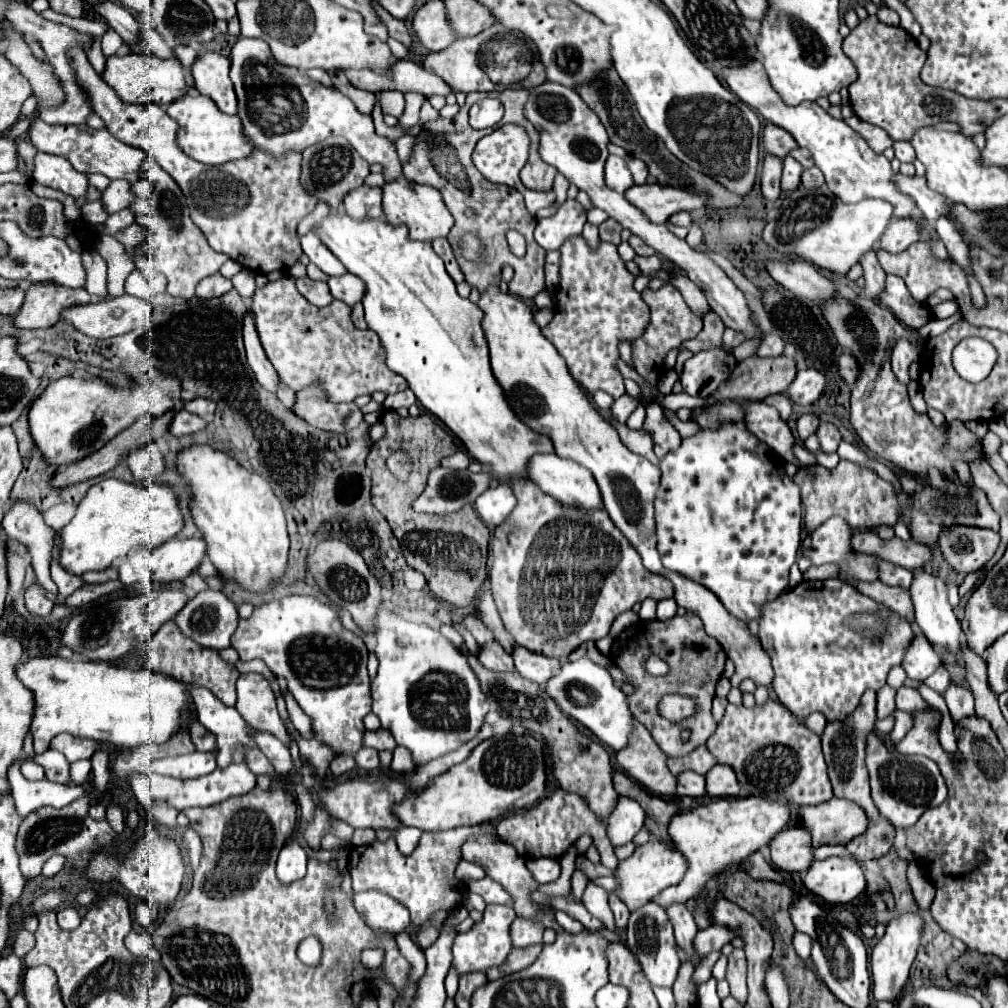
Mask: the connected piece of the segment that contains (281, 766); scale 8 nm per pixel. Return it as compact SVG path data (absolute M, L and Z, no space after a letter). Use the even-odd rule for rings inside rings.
M258 732L258 736L254 736L254 740L258 740L258 748L266 754L266 758L270 760L270 764L278 772L286 774L286 772L292 770L294 762L290 758L290 752L288 752L288 748L278 738L270 736L268 732Z

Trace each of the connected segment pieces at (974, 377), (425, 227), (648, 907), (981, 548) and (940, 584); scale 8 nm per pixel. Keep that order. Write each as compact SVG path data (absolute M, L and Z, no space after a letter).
M969 337L954 348L952 363L962 378L966 378L968 382L980 382L990 374L996 356L998 354L990 342L978 337Z
M404 176L384 184L384 214L390 224L406 224L410 240L434 242L436 238L446 238L450 228L454 226L454 218L448 212L442 194L432 186L420 186L416 182L408 182Z
M648 902L642 908L634 910L630 914L628 928L626 928L626 946L638 958L650 984L672 988L676 974L678 974L678 968L680 968L680 958L678 958L678 946L674 940L672 924L666 916L666 908L658 906L656 902Z
M944 526L938 538L938 548L946 562L962 574L978 572L994 556L1000 544L1000 534L994 530L972 526Z
M914 568L912 570L914 574L914 580L910 584L910 596L912 596L912 602L914 602L914 608L916 608L916 622L918 626L922 628L924 636L928 638L928 642L934 646L934 652L938 656L942 656L946 650L950 650L952 654L958 656L958 662L962 664L960 660L960 642L962 642L962 628L960 628L960 622L948 602L948 590L946 590L946 582L936 576L936 574L928 574L924 568Z

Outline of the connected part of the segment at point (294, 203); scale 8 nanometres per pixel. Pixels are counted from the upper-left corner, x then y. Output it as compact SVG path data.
M82 48L70 52L70 64L74 64L74 74L78 74L78 82L86 88L86 96L90 96L90 108L94 108L94 114L104 120L106 130L118 140L142 148L176 180L186 196L190 218L198 224L216 252L228 254L240 266L250 268L256 274L288 270L300 262L302 248L296 228L316 206L316 200L300 186L300 152L286 152L282 160L274 160L274 156L266 156L266 152L252 152L246 160L222 166L196 162L178 148L178 124L166 116L164 108L158 104L124 104L94 72Z

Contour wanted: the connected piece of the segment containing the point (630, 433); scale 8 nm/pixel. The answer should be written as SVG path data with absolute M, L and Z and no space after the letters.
M610 418L610 422L618 428L620 438L628 444L628 448L632 448L634 452L646 456L652 464L658 464L658 458L656 458L654 452L652 452L652 438L650 438L650 434L646 434L646 432L642 432L642 430L630 430L628 426L618 424L614 418Z

